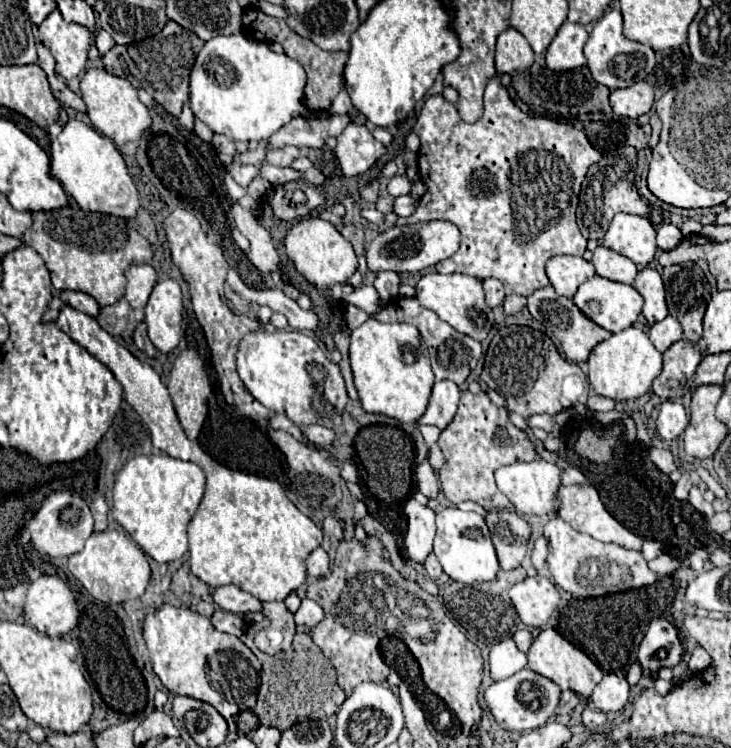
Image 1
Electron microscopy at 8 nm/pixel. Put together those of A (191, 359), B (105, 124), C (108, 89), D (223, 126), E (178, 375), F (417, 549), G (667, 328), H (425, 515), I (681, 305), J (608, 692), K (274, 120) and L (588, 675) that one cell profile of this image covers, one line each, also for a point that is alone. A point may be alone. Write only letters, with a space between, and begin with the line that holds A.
A E
B C
D K
F H
G
I
J
L

